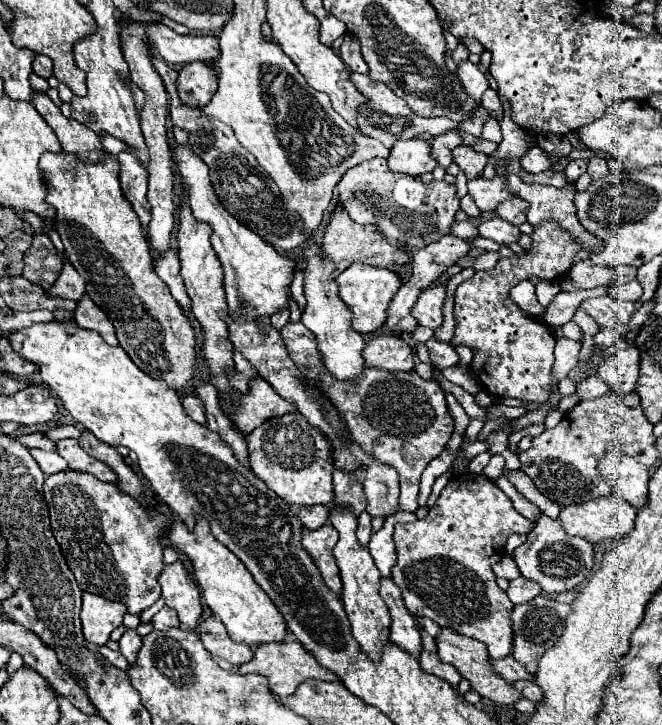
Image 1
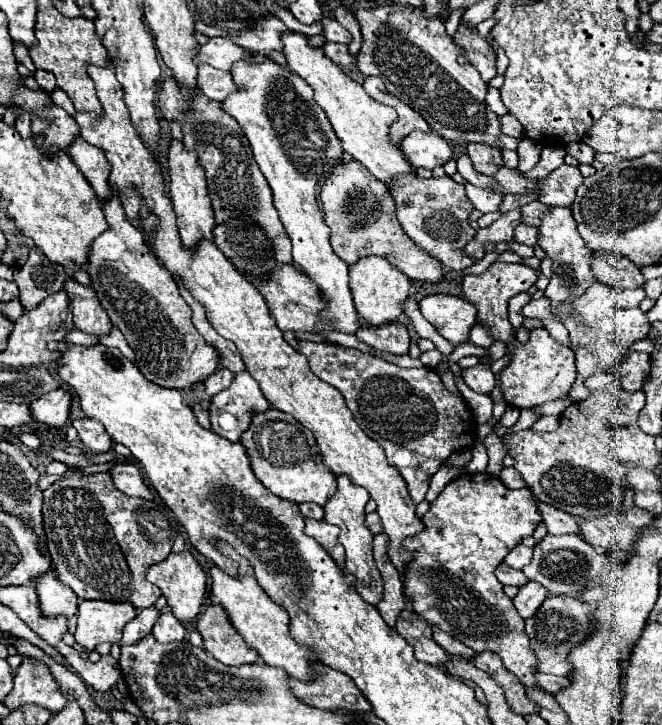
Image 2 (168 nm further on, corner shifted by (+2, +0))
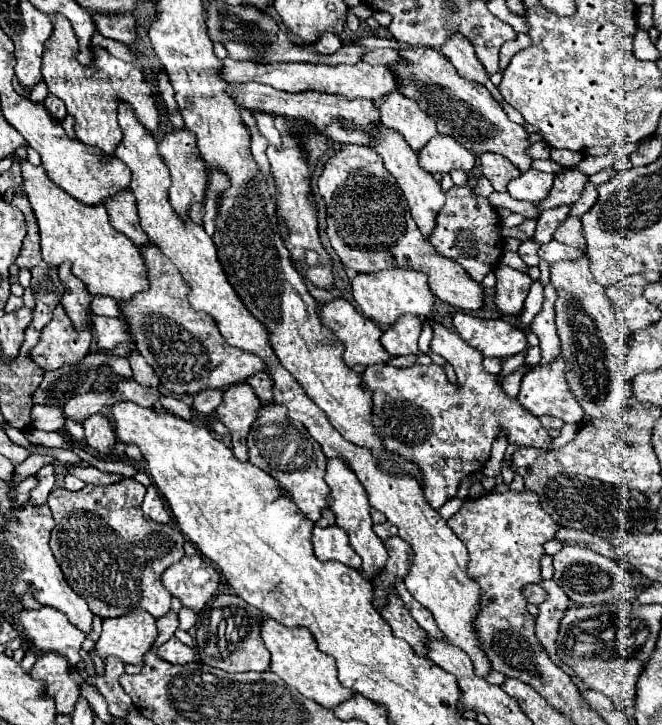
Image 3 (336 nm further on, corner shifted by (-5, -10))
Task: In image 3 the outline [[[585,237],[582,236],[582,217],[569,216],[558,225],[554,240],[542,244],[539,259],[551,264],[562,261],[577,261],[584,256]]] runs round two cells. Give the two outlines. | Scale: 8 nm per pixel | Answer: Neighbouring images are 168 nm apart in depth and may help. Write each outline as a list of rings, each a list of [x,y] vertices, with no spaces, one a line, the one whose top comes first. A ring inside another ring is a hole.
[[[569,216],[558,225],[554,232],[554,239],[561,244],[572,246],[580,250],[586,249],[585,237],[582,236],[582,217]]]
[[[551,240],[546,244],[542,244],[539,248],[539,259],[551,264],[562,261],[577,261],[585,254],[585,250],[573,248],[566,244],[561,244],[557,240]]]

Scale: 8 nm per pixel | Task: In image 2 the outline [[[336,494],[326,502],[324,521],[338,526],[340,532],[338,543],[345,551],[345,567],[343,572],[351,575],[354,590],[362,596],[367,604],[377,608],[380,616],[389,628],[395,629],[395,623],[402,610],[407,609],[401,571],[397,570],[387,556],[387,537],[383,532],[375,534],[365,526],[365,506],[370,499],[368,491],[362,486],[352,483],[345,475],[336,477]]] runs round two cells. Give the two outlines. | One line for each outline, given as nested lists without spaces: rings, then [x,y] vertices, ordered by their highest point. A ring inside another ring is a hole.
[[[345,475],[336,477],[336,481],[336,494],[323,507],[323,519],[328,524],[338,526],[340,530],[338,543],[341,544],[345,551],[345,567],[343,567],[343,572],[351,575],[354,590],[356,590],[357,594],[360,594],[367,604],[371,604],[371,606],[377,608],[378,604],[382,601],[383,581],[372,554],[374,533],[365,526],[365,506],[370,496],[365,488],[352,483],[350,478]]]
[[[383,532],[373,536],[372,554],[383,581],[382,601],[377,610],[388,627],[395,629],[398,615],[407,609],[408,605],[404,597],[402,572],[393,566],[387,556],[387,537]]]

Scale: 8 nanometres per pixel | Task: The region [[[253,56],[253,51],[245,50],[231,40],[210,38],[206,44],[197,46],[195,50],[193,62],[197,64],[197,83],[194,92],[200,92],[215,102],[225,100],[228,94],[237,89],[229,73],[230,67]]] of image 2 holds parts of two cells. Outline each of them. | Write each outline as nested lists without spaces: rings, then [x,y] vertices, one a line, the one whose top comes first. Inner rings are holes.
[[[212,37],[206,44],[197,46],[193,62],[197,65],[210,65],[222,71],[230,71],[234,63],[243,59],[249,60],[253,56],[253,51],[245,50],[231,40]]]
[[[197,65],[197,83],[194,92],[204,94],[210,100],[220,102],[233,93],[237,85],[229,71],[222,71],[210,65]]]

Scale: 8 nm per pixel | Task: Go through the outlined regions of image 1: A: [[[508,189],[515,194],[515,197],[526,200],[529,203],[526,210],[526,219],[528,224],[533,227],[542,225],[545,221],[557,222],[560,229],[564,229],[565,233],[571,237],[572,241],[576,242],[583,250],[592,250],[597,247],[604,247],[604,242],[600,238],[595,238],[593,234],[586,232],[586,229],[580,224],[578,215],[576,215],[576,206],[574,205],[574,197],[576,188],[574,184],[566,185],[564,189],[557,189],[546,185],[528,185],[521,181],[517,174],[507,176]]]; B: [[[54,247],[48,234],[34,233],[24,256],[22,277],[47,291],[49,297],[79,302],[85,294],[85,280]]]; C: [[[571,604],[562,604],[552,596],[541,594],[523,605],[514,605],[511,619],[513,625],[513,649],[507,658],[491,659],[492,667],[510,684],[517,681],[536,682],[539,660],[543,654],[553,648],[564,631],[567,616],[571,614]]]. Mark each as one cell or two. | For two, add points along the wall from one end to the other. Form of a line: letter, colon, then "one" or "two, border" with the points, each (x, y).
A: one
B: two, border (65, 260), (55, 282), (47, 291)
C: two, border (511, 654), (523, 665), (535, 675)

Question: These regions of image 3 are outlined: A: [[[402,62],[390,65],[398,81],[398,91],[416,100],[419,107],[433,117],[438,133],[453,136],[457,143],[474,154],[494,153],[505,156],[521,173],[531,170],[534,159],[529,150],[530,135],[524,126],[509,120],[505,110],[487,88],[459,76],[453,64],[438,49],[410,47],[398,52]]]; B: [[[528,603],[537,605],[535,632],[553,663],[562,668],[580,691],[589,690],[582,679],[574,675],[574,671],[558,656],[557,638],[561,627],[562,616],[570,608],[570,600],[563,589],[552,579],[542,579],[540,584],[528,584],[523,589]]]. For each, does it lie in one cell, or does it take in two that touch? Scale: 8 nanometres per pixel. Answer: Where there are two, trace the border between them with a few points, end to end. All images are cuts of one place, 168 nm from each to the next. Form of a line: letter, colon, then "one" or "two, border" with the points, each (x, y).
A: one
B: two, border (540, 584), (547, 594), (538, 607)

